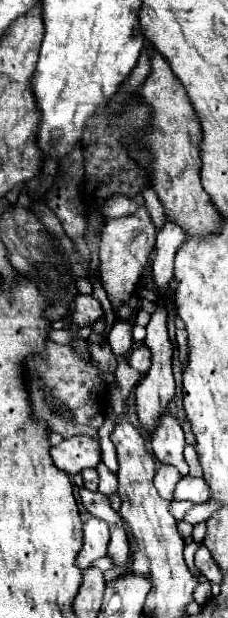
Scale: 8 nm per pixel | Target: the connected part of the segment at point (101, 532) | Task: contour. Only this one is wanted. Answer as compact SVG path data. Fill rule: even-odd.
M90 518L84 524L84 546L76 558L76 566L80 570L90 568L90 564L102 556L106 556L106 548L108 548L108 540L110 540L110 530L108 524L104 520L98 518Z

